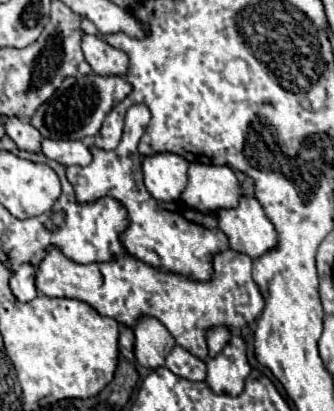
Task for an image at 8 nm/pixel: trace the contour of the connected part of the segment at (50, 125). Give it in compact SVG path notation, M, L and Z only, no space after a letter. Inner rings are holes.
M95 72L87 76L71 76L55 90L55 94L43 102L31 118L31 124L41 132L43 138L53 140L81 140L95 136L105 116L131 92L131 84L123 76L99 76Z

